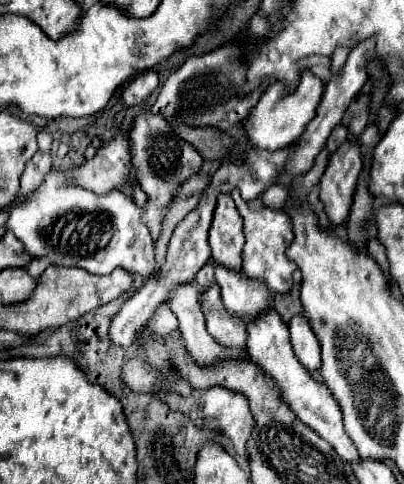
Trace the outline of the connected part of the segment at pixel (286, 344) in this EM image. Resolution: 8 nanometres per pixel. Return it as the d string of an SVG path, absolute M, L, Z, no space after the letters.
M268 309L264 313L264 317L258 317L256 323L248 325L248 343L246 345L248 345L248 353L250 353L252 363L256 363L264 373L268 373L268 377L272 377L276 381L276 385L278 385L278 389L282 389L284 401L290 405L290 409L294 409L294 413L306 425L310 425L320 437L324 437L344 461L360 463L362 459L358 455L358 449L344 429L342 409L340 409L336 397L322 381L314 379L304 369L304 365L300 365L300 361L296 359L296 355L292 351L288 325L280 319L280 315L274 309Z

